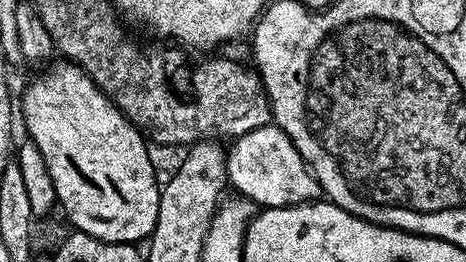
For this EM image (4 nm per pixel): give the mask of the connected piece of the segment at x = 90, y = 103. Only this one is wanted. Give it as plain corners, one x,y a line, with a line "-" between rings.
53,62
44,69
45,77
37,80
34,84
29,84
25,88
25,93
21,96
21,108
19,104
19,116
25,119
25,128
29,131
28,139
35,146
39,146
39,154
43,154
43,162
47,162
47,170
51,170
51,182
55,182
55,194
60,211
65,211
67,219
73,223
72,227
78,232
85,232
93,236
96,240
111,242
112,244
136,245
137,240
148,241
149,236
155,230
155,222
159,218
159,198
161,189
157,172
153,169
153,160
149,157
150,145
140,128
135,127
132,122
121,113
109,100
108,94
90,78
78,64
68,62

